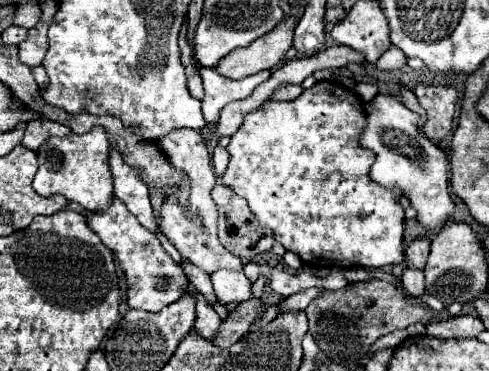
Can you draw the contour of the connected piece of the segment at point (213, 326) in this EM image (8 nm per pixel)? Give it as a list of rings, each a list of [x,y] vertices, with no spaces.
[[[188,285],[186,291],[192,293],[192,295],[196,295],[196,321],[194,321],[194,329],[198,329],[202,337],[214,339],[216,331],[220,329],[220,323],[222,323],[220,315],[212,307],[206,305],[204,297],[192,285]]]

